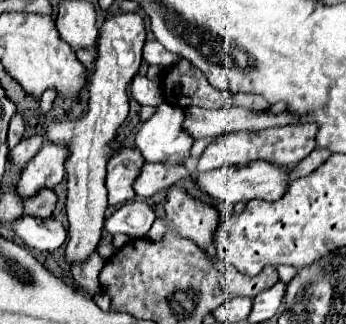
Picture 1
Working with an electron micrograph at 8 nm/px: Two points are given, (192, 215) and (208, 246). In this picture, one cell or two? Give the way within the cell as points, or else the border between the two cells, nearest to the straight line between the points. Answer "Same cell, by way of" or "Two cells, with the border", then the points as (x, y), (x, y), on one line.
Same cell, by way of (197, 227)

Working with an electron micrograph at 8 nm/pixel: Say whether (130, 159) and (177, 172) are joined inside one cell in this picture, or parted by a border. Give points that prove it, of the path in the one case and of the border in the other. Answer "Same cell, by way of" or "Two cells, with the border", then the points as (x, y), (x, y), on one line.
Two cells, with the border (137, 198), (136, 191), (134, 190), (134, 184), (136, 183), (137, 175), (140, 175), (142, 168), (147, 163)

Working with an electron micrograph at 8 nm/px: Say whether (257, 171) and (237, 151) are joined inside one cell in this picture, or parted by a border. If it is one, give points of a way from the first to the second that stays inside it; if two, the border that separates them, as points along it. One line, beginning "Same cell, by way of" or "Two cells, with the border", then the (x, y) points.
Two cells, with the border (198, 173), (209, 172), (210, 170), (215, 170), (218, 168), (248, 165), (250, 162), (255, 161), (271, 162), (273, 165), (283, 166), (287, 169)

